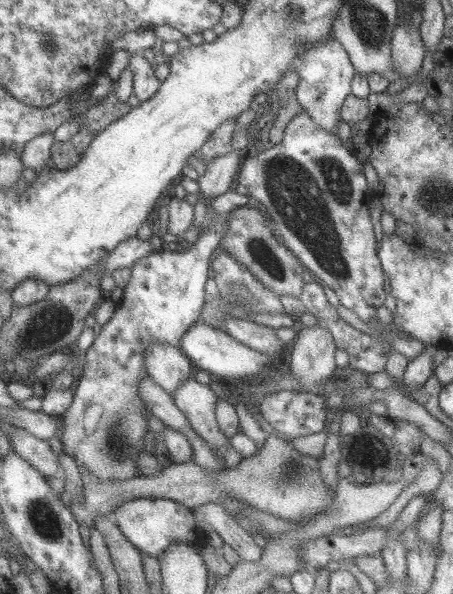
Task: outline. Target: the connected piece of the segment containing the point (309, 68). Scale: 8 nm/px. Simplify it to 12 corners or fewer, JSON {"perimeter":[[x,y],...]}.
{"perimeter":[[332,35],[305,47],[296,96],[336,134],[355,68]]}

